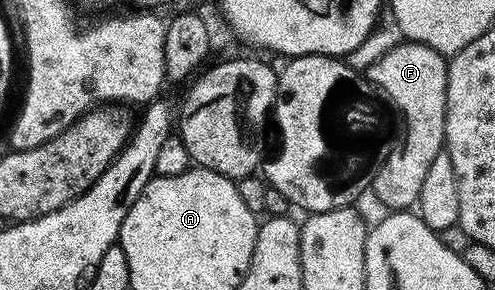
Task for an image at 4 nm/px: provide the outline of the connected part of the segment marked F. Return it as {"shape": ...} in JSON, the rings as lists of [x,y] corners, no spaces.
{"shape":[[[404,40],[381,59],[377,59],[368,67],[365,76],[372,85],[375,85],[386,96],[388,102],[396,110],[403,112],[407,120],[407,138],[403,141],[403,149],[392,148],[383,160],[383,166],[375,172],[373,194],[386,208],[391,211],[407,211],[418,202],[421,195],[421,183],[425,180],[433,159],[445,149],[445,115],[447,114],[447,67],[449,61],[442,53],[433,51],[433,47],[425,47],[416,41]]]}

